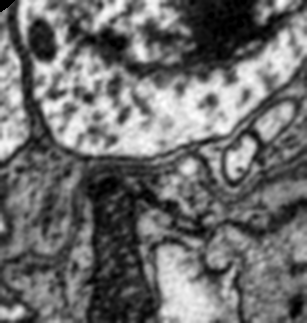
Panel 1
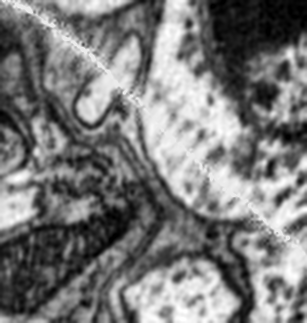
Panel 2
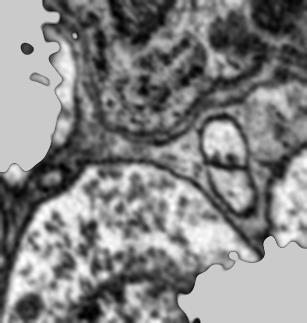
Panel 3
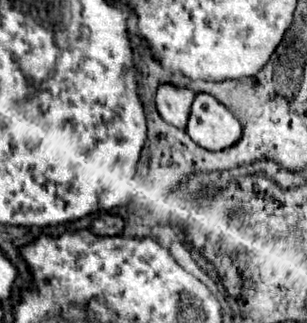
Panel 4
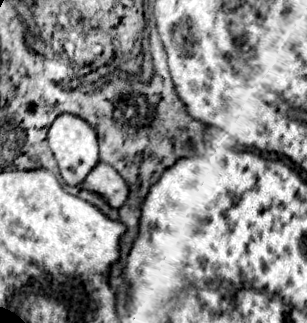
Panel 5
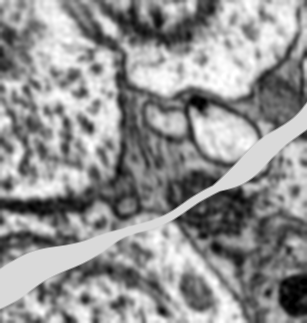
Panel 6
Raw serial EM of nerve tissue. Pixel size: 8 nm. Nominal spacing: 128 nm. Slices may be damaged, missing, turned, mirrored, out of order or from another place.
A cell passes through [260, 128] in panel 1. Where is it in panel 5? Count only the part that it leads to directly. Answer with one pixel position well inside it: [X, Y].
[103, 181]

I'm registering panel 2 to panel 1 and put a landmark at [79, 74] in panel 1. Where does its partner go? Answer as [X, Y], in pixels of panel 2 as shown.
[272, 178]

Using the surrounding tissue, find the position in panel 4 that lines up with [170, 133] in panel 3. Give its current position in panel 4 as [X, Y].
[181, 161]

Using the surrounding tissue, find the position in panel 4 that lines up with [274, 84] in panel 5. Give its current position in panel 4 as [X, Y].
[93, 287]

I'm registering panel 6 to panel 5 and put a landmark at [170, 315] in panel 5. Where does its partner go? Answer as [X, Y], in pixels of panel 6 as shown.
[43, 16]

